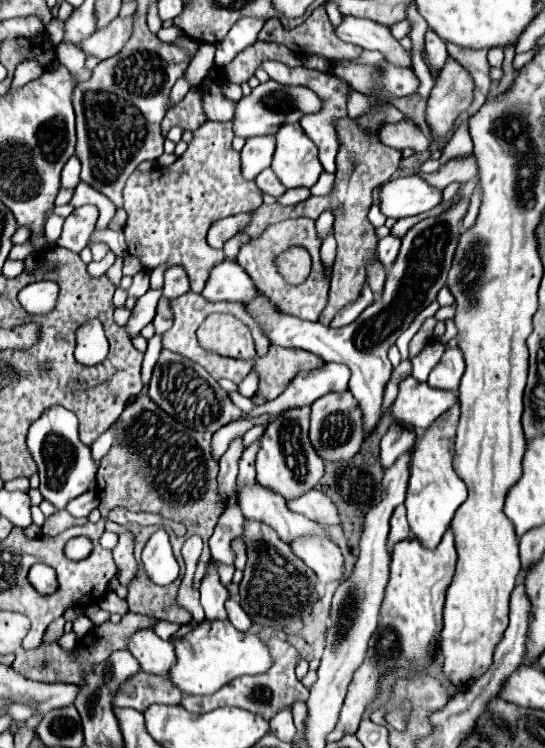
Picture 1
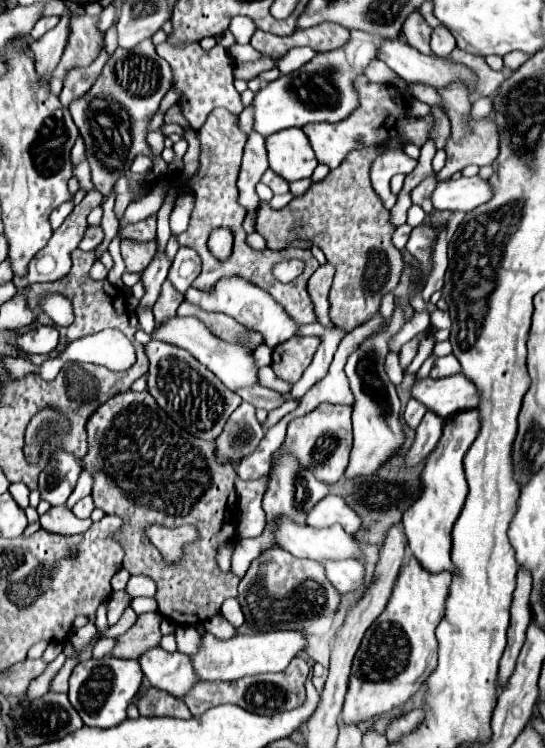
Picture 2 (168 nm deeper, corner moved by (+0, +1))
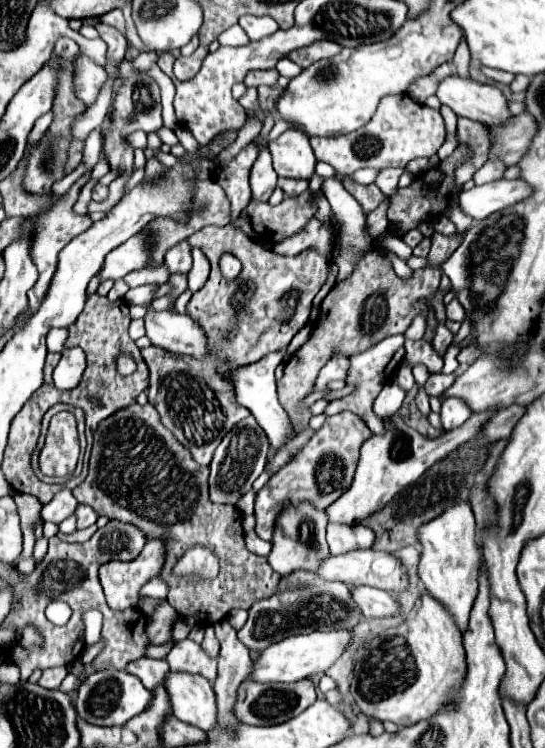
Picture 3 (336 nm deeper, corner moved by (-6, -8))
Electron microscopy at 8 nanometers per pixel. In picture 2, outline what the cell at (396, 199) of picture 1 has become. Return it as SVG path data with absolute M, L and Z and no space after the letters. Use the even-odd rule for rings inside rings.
M480 176L472 178L458 178L458 180L444 180L438 182L436 190L432 192L432 204L436 210L460 210L470 212L476 206L488 202L492 198L492 186L488 180Z

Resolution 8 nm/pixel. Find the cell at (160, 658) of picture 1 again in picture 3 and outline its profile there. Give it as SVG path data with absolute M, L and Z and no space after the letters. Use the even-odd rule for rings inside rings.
M170 671L164 679L172 713L202 731L210 731L216 725L216 695L202 675L190 675L182 671Z

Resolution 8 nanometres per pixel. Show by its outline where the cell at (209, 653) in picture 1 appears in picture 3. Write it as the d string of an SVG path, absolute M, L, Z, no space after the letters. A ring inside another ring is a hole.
M312 631L306 635L290 635L278 643L272 643L258 655L258 659L252 663L252 673L248 675L248 679L258 683L270 681L294 683L312 677L314 673L324 673L342 655L348 643L350 643L348 631Z

